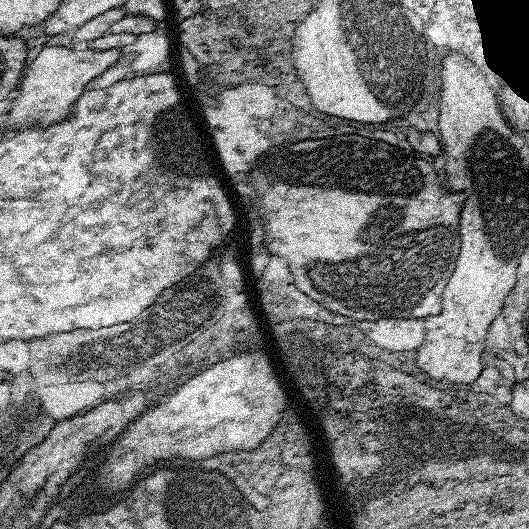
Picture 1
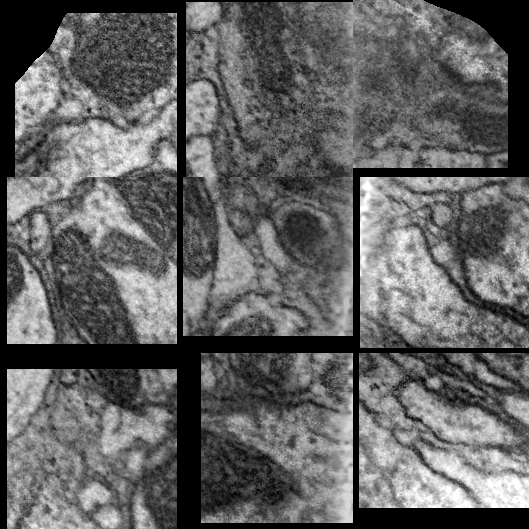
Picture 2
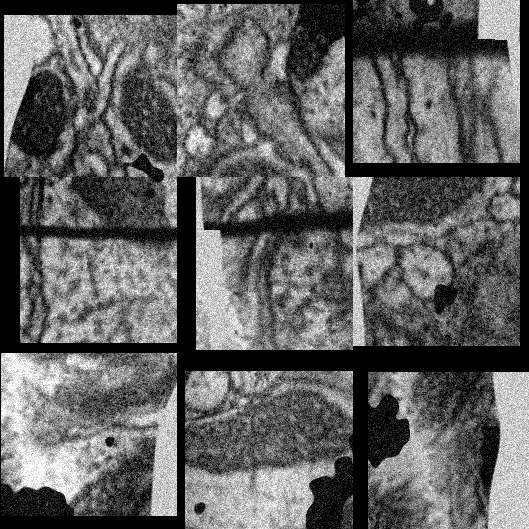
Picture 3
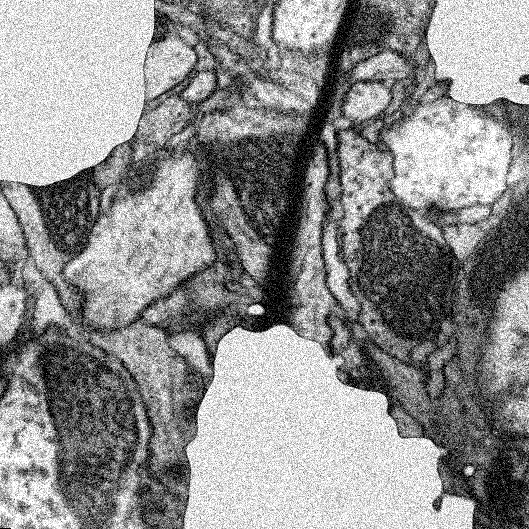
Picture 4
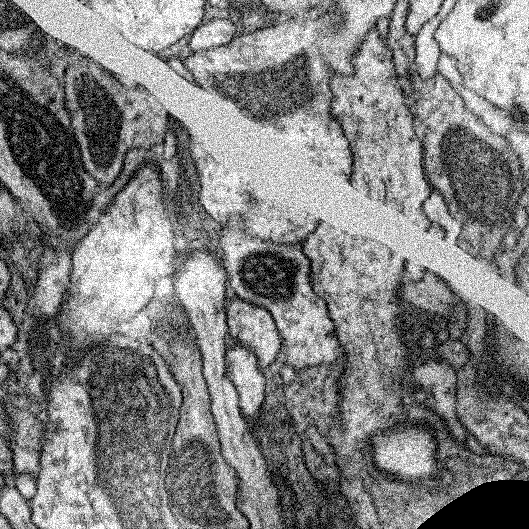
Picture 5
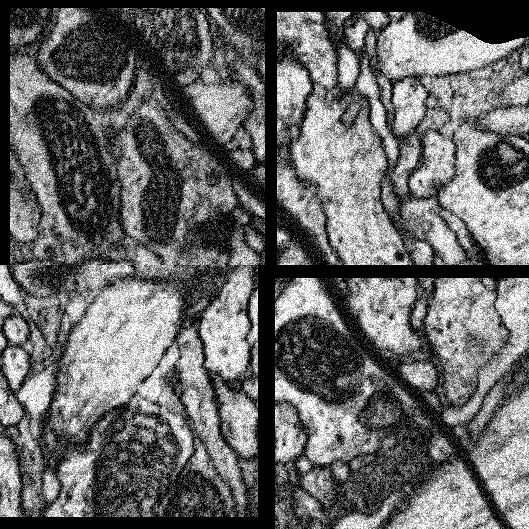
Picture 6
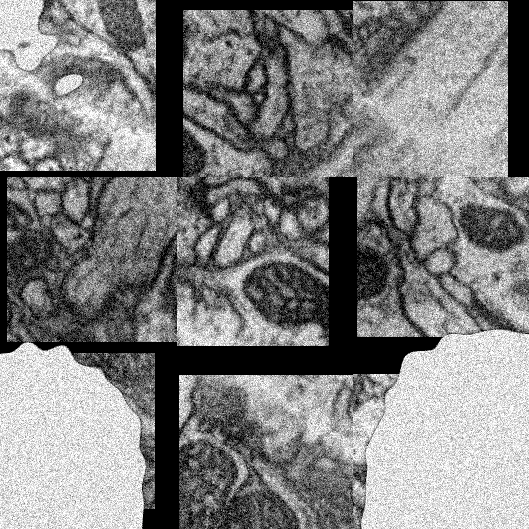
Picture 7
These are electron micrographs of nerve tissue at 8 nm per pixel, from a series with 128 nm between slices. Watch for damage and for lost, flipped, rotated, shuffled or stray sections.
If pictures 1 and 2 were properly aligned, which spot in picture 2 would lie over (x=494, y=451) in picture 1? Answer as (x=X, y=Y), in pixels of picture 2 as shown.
(x=268, y=35)

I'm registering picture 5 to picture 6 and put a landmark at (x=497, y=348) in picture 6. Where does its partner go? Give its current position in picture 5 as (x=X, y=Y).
(x=495, y=186)

